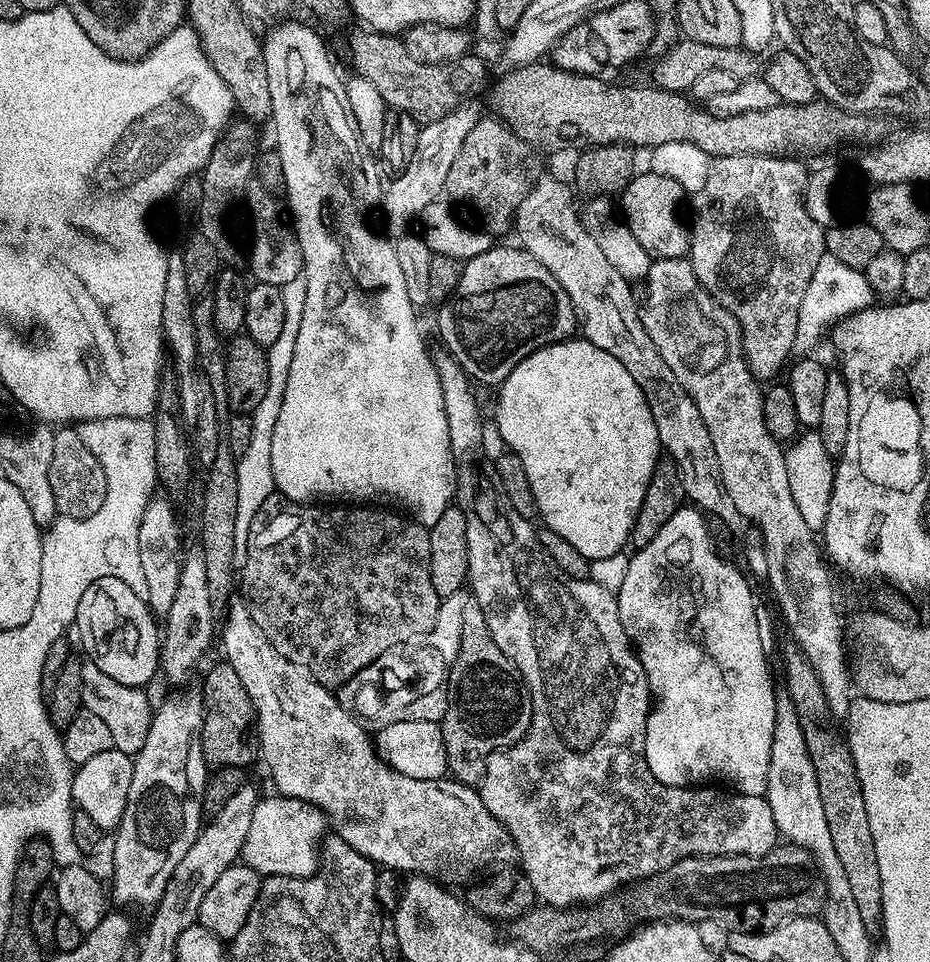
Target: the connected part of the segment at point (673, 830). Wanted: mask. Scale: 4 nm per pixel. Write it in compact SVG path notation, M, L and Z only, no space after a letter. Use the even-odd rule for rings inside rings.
M447 350L435 353L432 361L438 374L438 382L442 386L442 406L446 410L446 430L450 430L452 461L456 467L454 500L466 514L467 583L470 588L472 584L472 592L476 595L473 596L474 603L478 605L486 618L490 638L494 638L494 642L498 642L498 650L502 650L502 654L506 654L514 662L514 666L520 672L520 677L524 679L524 684L532 696L532 721L526 734L516 744L488 755L488 761L484 763L484 777L480 780L478 791L486 810L490 810L490 814L494 814L494 818L498 818L502 826L506 826L510 838L514 838L519 867L530 882L530 886L534 886L537 901L543 902L550 908L587 906L613 895L621 887L620 876L636 876L632 878L656 876L662 870L674 866L674 862L691 856L764 856L767 852L771 852L777 847L778 833L774 814L770 814L770 806L764 796L747 796L735 790L721 790L716 786L671 788L658 782L658 778L650 774L646 762L646 722L650 711L648 679L644 673L644 667L640 664L640 657L630 647L628 635L620 621L614 593L598 586L590 579L567 579L562 574L562 570L554 566L550 554L546 554L546 550L540 545L537 529L535 527L532 529L533 521L529 517L518 514L518 510L514 510L504 489L493 479L494 472L490 467L490 461L484 457L482 450L482 426L486 420L485 417L480 417L482 404L476 398L470 378L465 375L460 364Z

